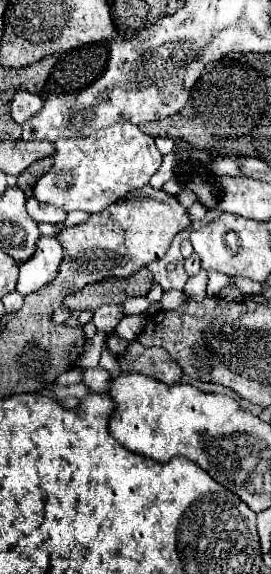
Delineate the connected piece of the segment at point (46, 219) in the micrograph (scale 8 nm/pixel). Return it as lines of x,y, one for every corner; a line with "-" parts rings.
35,197
27,199
27,213
37,221
37,223
51,223
51,225
59,225
65,221
65,211
53,207
53,205
45,205
39,203

